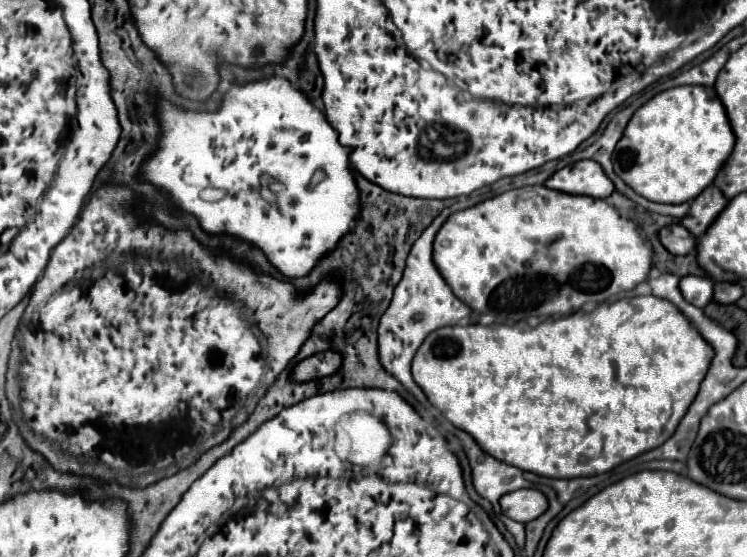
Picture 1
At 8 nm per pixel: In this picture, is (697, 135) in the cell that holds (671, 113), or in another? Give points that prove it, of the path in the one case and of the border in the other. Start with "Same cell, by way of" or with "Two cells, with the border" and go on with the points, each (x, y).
Same cell, by way of (674, 135)

